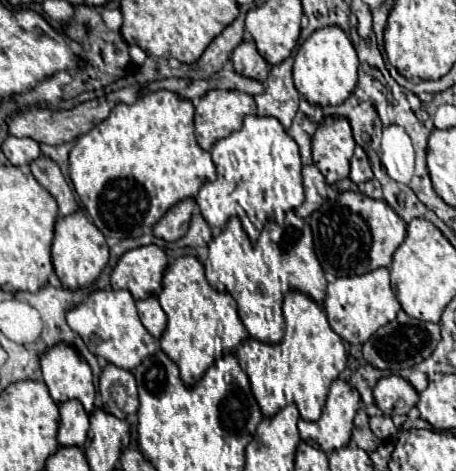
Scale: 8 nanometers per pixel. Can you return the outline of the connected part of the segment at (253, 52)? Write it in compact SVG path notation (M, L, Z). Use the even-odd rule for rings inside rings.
M243 40L235 50L233 50L233 66L235 72L241 72L243 76L255 78L265 82L269 76L269 64L265 62L265 58L259 54L257 46L253 40Z

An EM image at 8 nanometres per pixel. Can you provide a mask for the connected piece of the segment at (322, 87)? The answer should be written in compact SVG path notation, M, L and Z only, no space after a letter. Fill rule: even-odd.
M337 26L315 30L297 50L293 64L295 88L313 104L341 104L357 86L357 54L347 34Z

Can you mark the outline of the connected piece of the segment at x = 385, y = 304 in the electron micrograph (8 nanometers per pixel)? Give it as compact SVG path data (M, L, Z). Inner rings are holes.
M377 268L377 270L361 274L361 276L337 278L335 282L327 284L327 294L325 294L323 306L325 306L331 328L349 344L367 342L381 326L393 322L397 312L401 310L401 304L395 298L393 288L389 284L387 268Z

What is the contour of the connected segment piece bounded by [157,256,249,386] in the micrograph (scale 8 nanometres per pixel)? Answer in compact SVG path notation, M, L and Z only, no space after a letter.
M179 256L163 274L163 290L157 296L167 314L167 328L159 340L163 352L179 366L181 380L191 386L213 360L225 352L235 352L237 344L249 336L237 316L237 304L227 290L215 290L203 272L203 264L195 256Z

